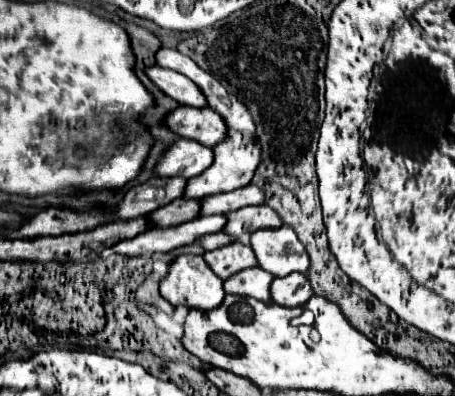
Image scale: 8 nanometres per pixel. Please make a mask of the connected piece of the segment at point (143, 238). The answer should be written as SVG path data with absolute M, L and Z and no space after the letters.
M199 216L169 228L155 228L149 232L141 232L133 238L125 238L119 244L111 246L111 250L123 256L139 256L145 252L169 252L171 248L193 244L203 234L219 232L223 226L225 216Z

